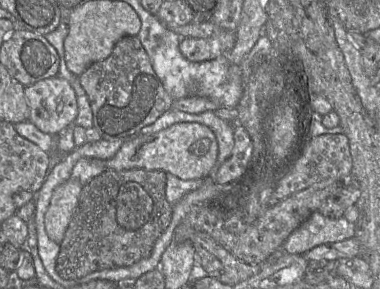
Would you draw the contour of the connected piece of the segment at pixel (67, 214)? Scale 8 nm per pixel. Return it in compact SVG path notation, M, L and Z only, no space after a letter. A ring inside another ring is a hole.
M68 179L53 192L44 216L47 236L61 244L72 214L77 206L83 185L76 179Z

